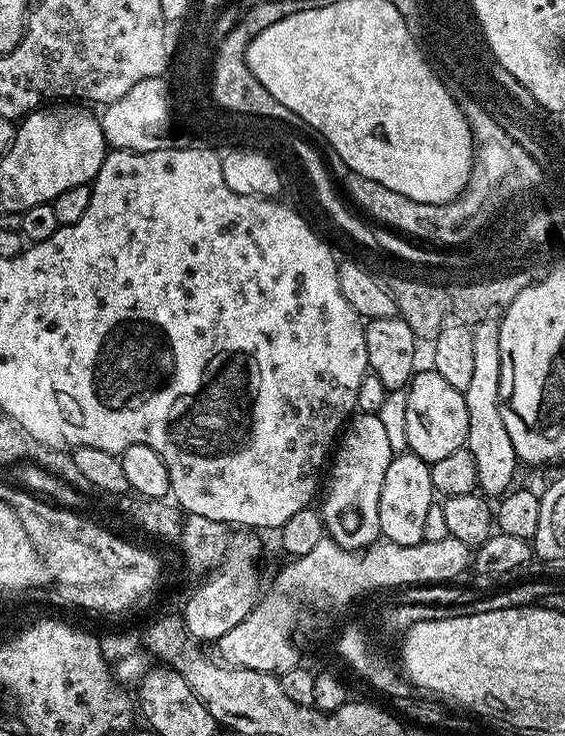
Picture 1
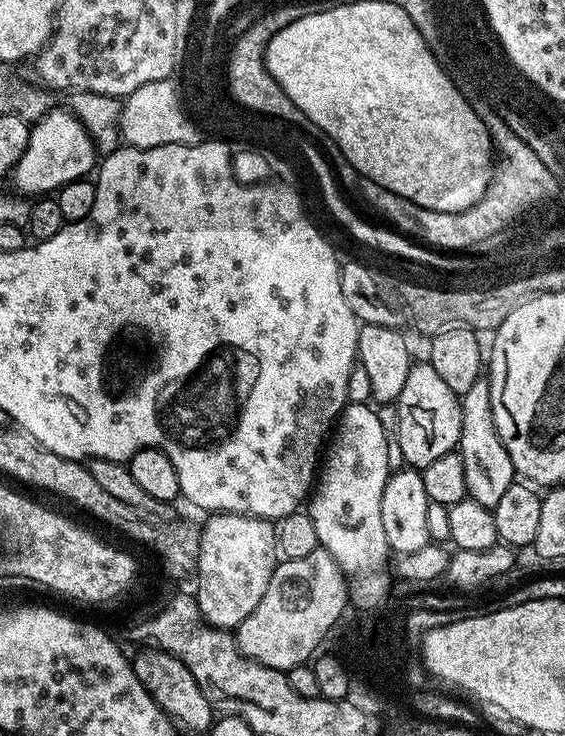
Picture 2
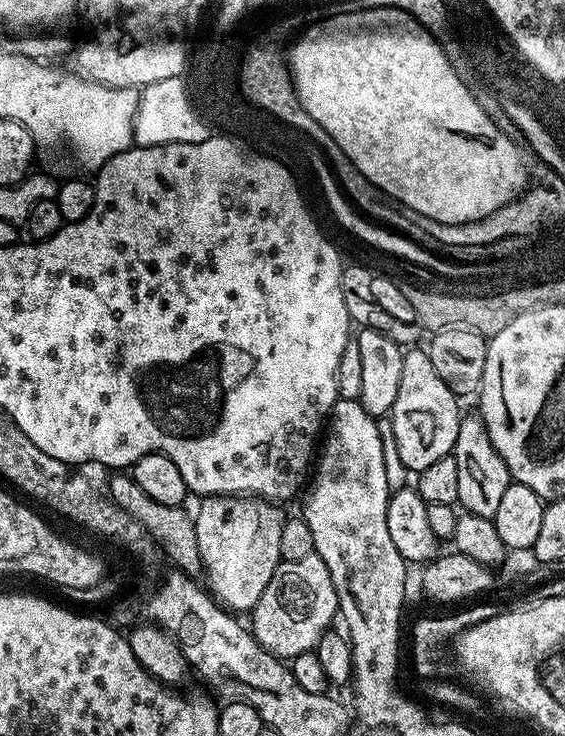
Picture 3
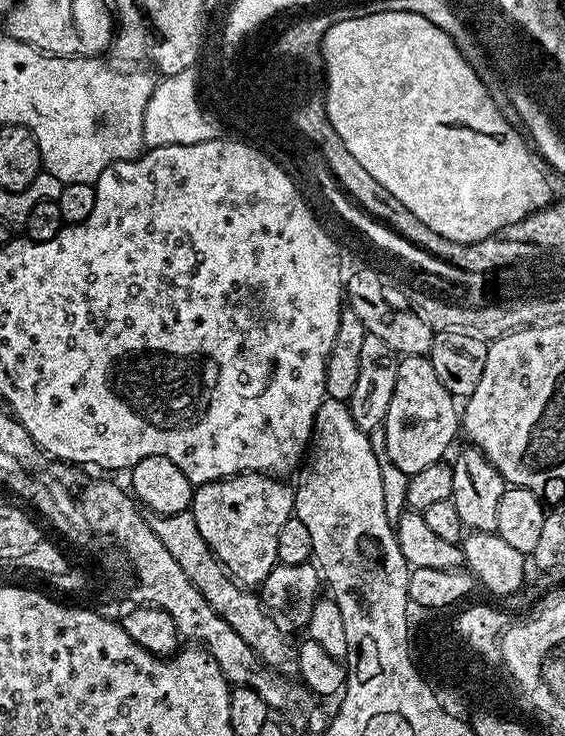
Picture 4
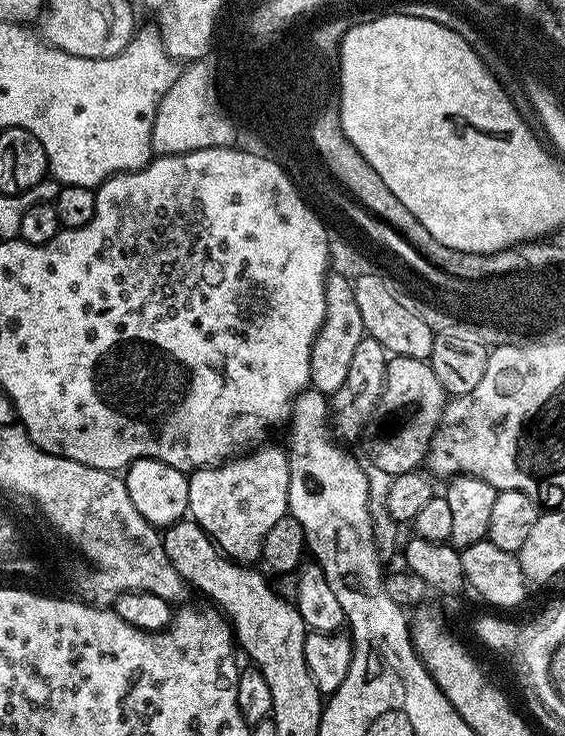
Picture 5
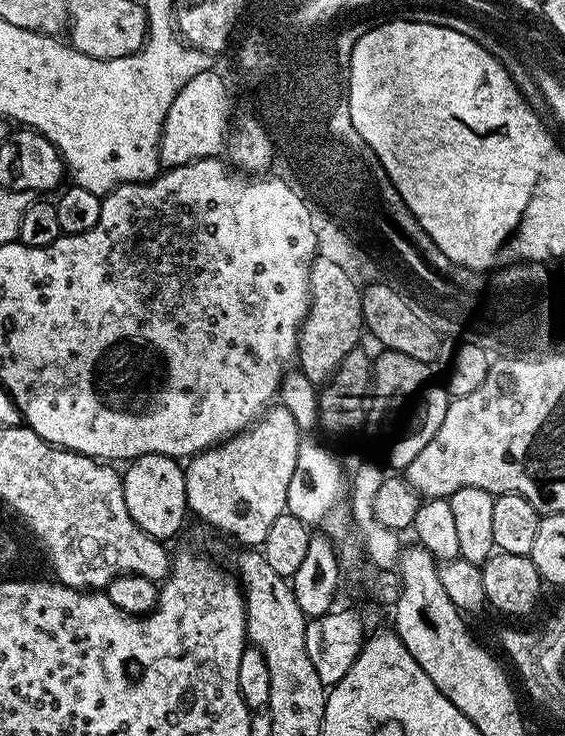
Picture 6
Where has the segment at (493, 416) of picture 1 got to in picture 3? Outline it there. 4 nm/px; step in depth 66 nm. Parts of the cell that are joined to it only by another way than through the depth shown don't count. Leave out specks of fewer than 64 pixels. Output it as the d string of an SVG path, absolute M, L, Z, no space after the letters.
M461 415L458 438L450 453L458 462L458 504L464 512L492 520L498 514L502 494L506 494L509 484L513 483L506 462L494 450L490 434L479 415Z

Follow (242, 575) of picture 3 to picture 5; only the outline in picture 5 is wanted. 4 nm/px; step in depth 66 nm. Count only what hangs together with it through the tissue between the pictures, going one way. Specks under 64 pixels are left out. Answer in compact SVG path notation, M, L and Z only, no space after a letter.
M261 446L247 454L237 455L222 464L207 468L197 468L188 476L188 516L208 533L216 547L225 556L237 562L256 562L264 555L264 543L278 518L289 515L288 495L290 494L290 474L292 461L289 453L280 448Z

